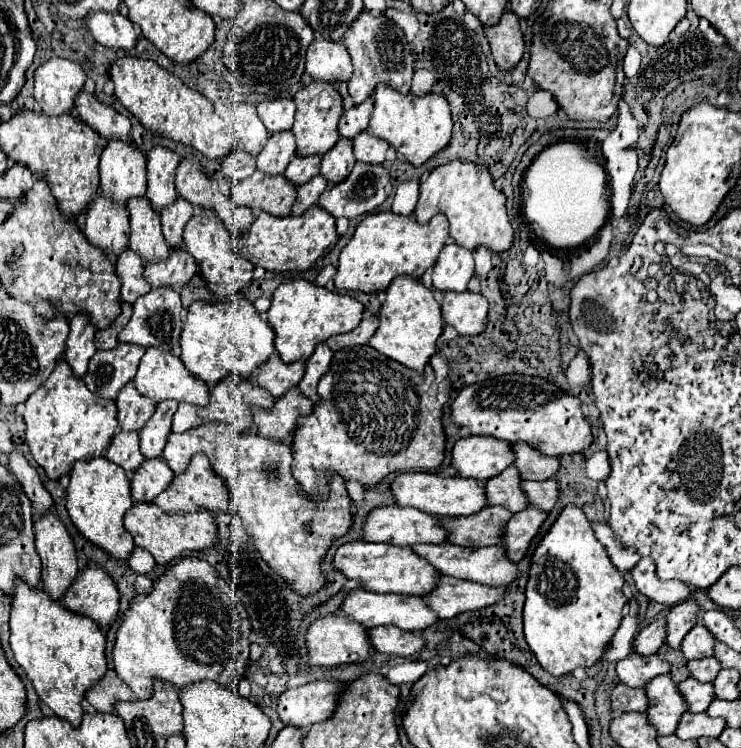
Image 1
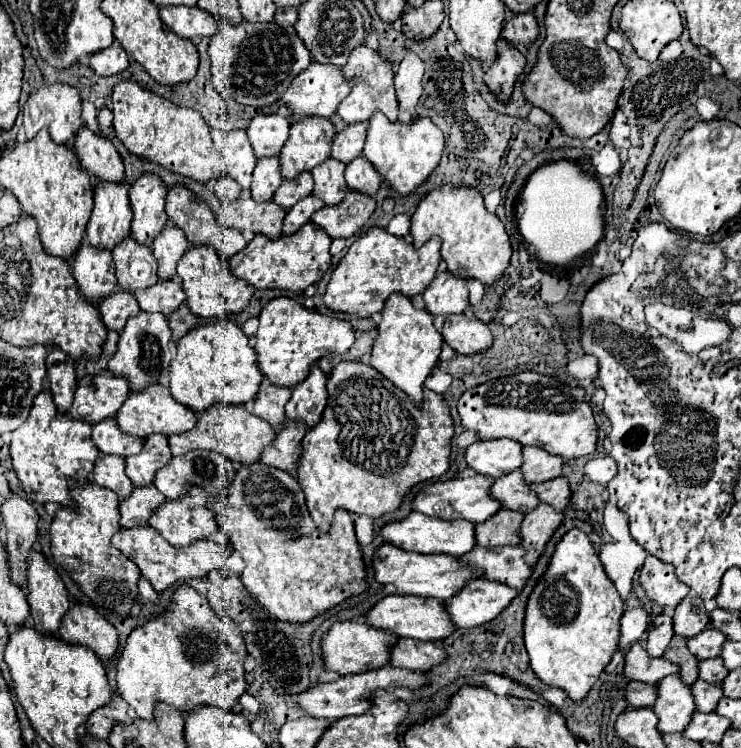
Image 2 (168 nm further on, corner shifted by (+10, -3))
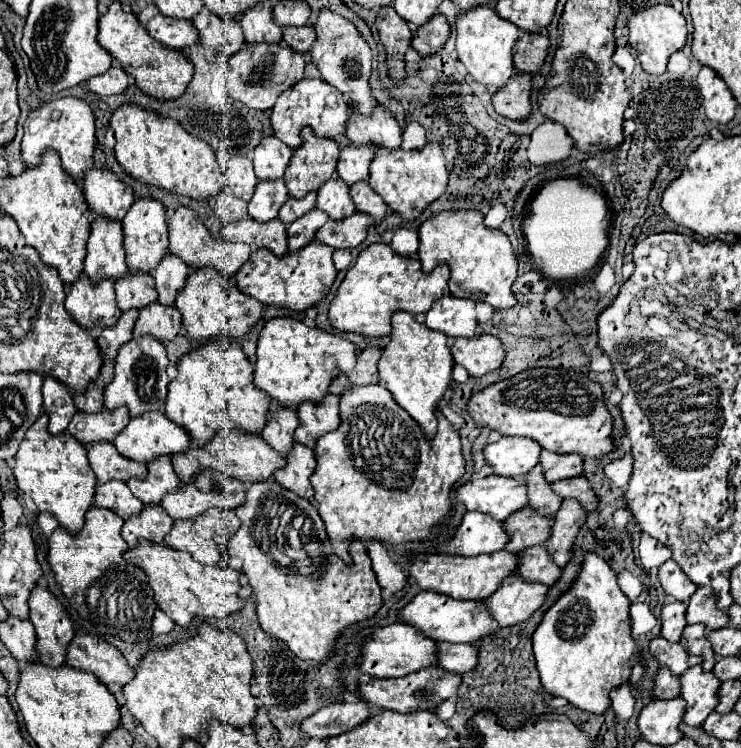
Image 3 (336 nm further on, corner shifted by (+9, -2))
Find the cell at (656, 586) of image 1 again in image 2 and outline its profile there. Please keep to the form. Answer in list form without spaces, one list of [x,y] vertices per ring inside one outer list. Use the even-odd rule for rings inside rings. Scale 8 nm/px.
[[[654,556],[646,558],[644,566],[640,568],[638,580],[646,596],[658,606],[676,608],[676,604],[688,594],[688,586],[678,582],[678,578],[674,576],[674,568]]]

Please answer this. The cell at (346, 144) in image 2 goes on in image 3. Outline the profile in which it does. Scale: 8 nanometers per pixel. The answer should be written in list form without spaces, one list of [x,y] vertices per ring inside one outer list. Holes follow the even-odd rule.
[[[349,145],[341,151],[339,165],[337,165],[337,175],[345,181],[347,187],[355,185],[357,181],[367,181],[369,179],[369,165],[371,159],[375,157],[375,147],[355,147]]]

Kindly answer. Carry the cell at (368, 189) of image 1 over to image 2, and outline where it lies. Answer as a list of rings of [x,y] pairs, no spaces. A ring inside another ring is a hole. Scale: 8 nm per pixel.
[[[348,190],[342,204],[320,208],[314,212],[312,222],[324,228],[332,238],[348,238],[368,222],[374,208],[374,196],[362,196],[362,192]]]

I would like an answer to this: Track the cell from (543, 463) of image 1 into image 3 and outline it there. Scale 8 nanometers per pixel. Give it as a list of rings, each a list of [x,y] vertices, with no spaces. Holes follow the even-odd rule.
[[[543,449],[541,465],[545,469],[547,479],[551,479],[551,483],[583,475],[583,457],[581,455],[559,455],[559,453],[551,453],[551,451]]]

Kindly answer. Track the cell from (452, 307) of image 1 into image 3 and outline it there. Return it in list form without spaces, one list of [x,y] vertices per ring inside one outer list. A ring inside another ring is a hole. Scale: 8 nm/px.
[[[479,335],[473,339],[455,339],[453,347],[455,363],[465,367],[471,377],[483,377],[501,367],[505,349],[493,335]]]

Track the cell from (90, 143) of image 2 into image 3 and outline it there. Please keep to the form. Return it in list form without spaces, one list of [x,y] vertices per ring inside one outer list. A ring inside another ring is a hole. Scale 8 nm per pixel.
[[[93,167],[83,181],[83,193],[89,209],[101,219],[123,219],[131,203],[135,201],[131,187],[121,183],[111,171],[99,171]]]

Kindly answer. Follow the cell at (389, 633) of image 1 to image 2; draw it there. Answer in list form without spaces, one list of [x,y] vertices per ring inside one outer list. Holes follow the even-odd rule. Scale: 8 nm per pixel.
[[[414,638],[398,640],[390,652],[390,664],[408,668],[408,670],[428,670],[440,664],[444,658],[446,658],[446,652],[438,644],[422,642]]]

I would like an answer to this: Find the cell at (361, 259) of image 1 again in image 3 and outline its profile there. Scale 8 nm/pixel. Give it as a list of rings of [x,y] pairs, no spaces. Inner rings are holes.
[[[375,243],[359,253],[355,265],[347,271],[331,307],[329,323],[339,333],[357,333],[363,337],[391,335],[391,315],[407,311],[411,315],[427,313],[431,303],[445,295],[449,267],[439,265],[433,273],[425,275],[417,259],[399,257],[389,245]]]

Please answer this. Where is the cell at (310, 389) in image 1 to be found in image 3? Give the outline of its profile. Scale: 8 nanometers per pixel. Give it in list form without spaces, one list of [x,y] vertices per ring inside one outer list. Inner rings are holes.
[[[329,393],[319,405],[315,403],[299,405],[297,415],[301,425],[295,431],[295,441],[315,449],[319,435],[339,429],[339,399]]]

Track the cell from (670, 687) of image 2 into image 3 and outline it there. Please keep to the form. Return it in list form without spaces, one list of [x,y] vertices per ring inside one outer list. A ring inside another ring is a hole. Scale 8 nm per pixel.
[[[701,665],[689,667],[681,675],[681,697],[687,701],[687,713],[683,721],[687,725],[701,725],[703,719],[715,709],[719,701],[719,679],[709,671],[703,671]]]

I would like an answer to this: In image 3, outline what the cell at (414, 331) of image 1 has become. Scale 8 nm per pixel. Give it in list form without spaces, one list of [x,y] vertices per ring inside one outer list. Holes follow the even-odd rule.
[[[397,311],[393,315],[391,325],[393,325],[391,343],[383,349],[383,357],[379,359],[379,377],[391,391],[395,401],[403,409],[407,409],[409,415],[413,415],[413,419],[423,427],[427,439],[433,439],[437,431],[435,413],[439,411],[439,403],[453,381],[451,371],[455,361],[447,345],[447,335],[427,329],[405,311]]]

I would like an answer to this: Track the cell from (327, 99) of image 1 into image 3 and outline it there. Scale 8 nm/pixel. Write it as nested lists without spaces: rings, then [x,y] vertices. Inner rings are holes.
[[[303,129],[303,145],[293,153],[291,165],[285,171],[285,185],[289,189],[289,195],[295,199],[305,197],[311,191],[317,191],[325,181],[335,177],[335,167],[339,159],[339,147],[331,139],[319,139],[311,133],[311,129]]]

